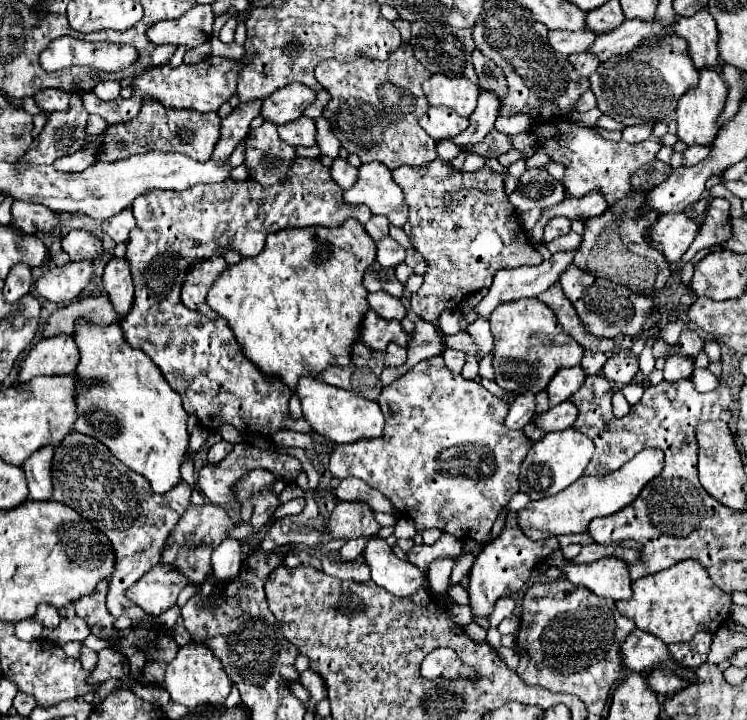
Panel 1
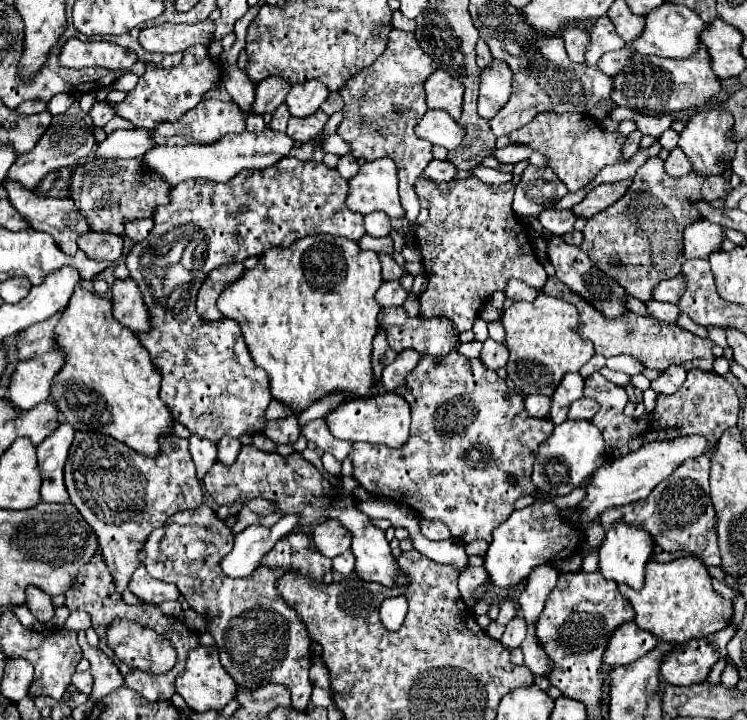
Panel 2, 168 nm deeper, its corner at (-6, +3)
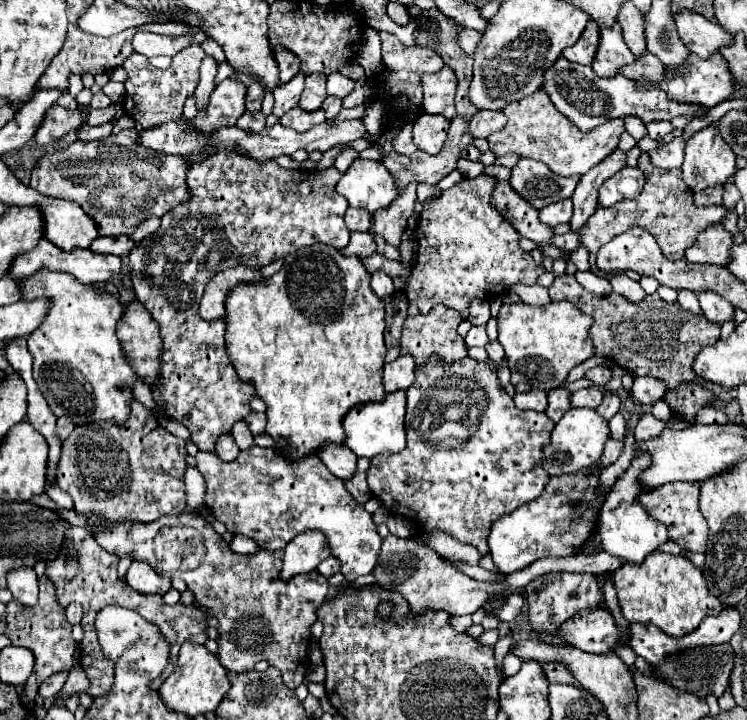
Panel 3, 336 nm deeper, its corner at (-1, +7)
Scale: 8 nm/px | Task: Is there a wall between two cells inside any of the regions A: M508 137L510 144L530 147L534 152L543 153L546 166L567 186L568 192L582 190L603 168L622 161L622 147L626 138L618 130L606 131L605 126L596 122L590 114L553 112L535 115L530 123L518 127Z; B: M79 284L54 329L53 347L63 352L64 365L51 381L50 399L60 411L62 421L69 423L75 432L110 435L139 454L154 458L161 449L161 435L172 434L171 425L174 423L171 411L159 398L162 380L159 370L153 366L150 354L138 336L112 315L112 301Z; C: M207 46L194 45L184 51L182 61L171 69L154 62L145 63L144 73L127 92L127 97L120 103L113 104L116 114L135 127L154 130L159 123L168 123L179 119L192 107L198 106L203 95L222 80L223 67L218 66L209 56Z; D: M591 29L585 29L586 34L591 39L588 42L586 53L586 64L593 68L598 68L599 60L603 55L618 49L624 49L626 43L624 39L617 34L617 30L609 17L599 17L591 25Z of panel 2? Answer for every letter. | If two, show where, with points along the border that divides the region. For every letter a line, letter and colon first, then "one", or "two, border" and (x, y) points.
A: one
B: one
C: one
D: one

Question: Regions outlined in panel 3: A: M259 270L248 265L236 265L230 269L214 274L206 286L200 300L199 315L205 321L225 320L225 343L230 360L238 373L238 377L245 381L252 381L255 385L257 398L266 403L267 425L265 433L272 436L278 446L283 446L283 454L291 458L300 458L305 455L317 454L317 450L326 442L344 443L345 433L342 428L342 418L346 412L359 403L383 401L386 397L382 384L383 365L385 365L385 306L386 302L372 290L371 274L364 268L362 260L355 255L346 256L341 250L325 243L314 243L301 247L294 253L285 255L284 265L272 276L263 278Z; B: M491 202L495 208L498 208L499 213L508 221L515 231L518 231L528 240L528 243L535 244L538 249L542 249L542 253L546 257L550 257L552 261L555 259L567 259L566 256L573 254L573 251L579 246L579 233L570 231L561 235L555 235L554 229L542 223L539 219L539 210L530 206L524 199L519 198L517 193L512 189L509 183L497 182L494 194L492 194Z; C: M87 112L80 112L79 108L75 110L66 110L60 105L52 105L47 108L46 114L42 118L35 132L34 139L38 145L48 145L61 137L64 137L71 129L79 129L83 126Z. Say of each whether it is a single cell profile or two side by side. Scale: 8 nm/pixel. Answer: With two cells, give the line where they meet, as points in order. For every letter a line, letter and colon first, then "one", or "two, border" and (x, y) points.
A: two, border (263, 279), (237, 283), (225, 296), (224, 318)
B: two, border (555, 235), (552, 238), (552, 242), (566, 255)
C: one

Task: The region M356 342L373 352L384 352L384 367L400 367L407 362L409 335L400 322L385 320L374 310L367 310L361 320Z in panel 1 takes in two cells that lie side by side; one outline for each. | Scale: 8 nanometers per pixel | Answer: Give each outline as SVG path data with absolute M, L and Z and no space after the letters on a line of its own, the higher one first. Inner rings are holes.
M371 309L365 312L361 320L359 334L356 342L373 352L384 352L387 345L393 341L397 345L407 347L410 339L400 322L385 320Z
M394 341L387 345L384 353L384 367L400 367L408 359L407 347L397 345Z

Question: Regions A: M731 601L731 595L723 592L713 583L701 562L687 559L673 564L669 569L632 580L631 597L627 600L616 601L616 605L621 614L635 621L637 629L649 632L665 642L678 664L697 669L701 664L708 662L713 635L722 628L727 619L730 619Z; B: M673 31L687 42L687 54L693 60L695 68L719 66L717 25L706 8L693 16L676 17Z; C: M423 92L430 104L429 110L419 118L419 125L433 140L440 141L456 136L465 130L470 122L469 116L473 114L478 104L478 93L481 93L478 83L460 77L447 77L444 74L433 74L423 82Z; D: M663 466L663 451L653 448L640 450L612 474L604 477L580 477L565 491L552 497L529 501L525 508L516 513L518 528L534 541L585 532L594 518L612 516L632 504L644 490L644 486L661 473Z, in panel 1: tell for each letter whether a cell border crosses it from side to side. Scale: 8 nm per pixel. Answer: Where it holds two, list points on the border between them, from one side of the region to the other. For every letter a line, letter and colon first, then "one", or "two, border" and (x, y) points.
A: two, border (714, 634), (702, 630), (695, 633), (687, 641), (668, 645)
B: one
C: two, border (430, 107), (448, 106), (456, 113), (467, 117)
D: one

